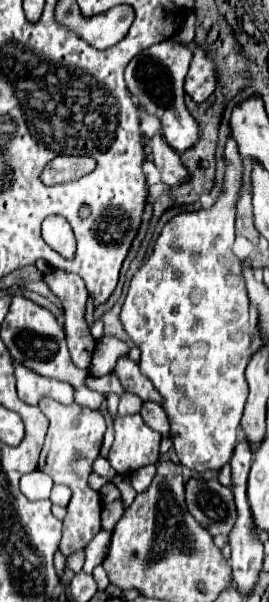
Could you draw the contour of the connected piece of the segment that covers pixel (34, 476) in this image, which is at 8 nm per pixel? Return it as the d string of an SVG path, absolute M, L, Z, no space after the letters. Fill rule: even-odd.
M33 470L29 474L25 474L21 478L21 492L29 498L29 500L43 500L43 498L49 498L49 492L53 488L53 480L39 472L39 470Z

